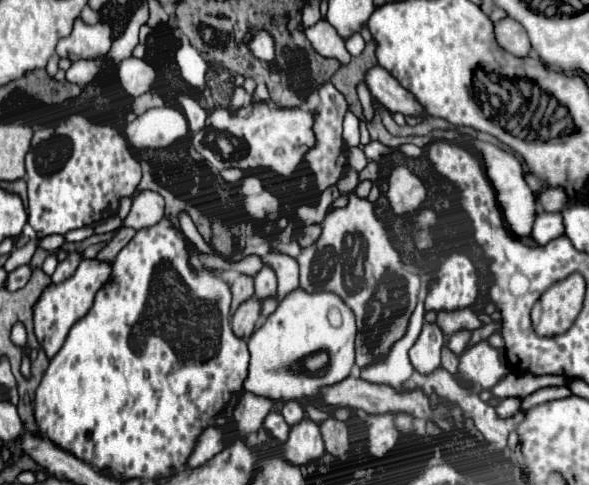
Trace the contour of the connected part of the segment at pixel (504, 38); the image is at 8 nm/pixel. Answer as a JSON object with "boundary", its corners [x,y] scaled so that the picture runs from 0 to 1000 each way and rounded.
{"boundary":[[[854,37],[840,49],[840,74],[851,99],[868,107],[871,115],[895,115],[902,103],[902,87],[891,58],[868,37]]]}

